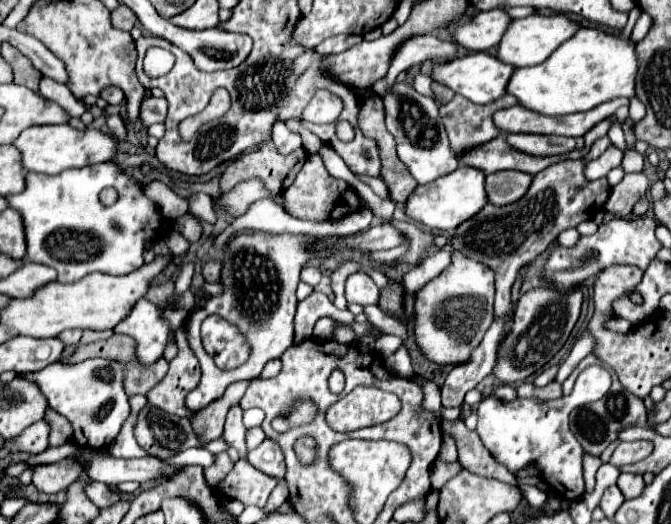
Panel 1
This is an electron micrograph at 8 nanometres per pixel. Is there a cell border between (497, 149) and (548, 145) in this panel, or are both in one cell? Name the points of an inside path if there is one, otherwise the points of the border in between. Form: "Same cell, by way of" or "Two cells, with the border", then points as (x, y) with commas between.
Two cells, with the border (505, 134), (508, 144), (516, 148), (516, 150), (520, 150), (520, 152), (525, 152), (526, 154), (531, 154), (539, 157), (563, 155)

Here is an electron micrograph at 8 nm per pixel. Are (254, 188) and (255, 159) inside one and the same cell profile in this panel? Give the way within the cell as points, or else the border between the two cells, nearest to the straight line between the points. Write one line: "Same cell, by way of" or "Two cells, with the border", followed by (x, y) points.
Two cells, with the border (223, 193), (228, 193), (241, 181), (249, 180), (253, 177), (260, 177), (269, 188), (269, 191), (283, 193)

